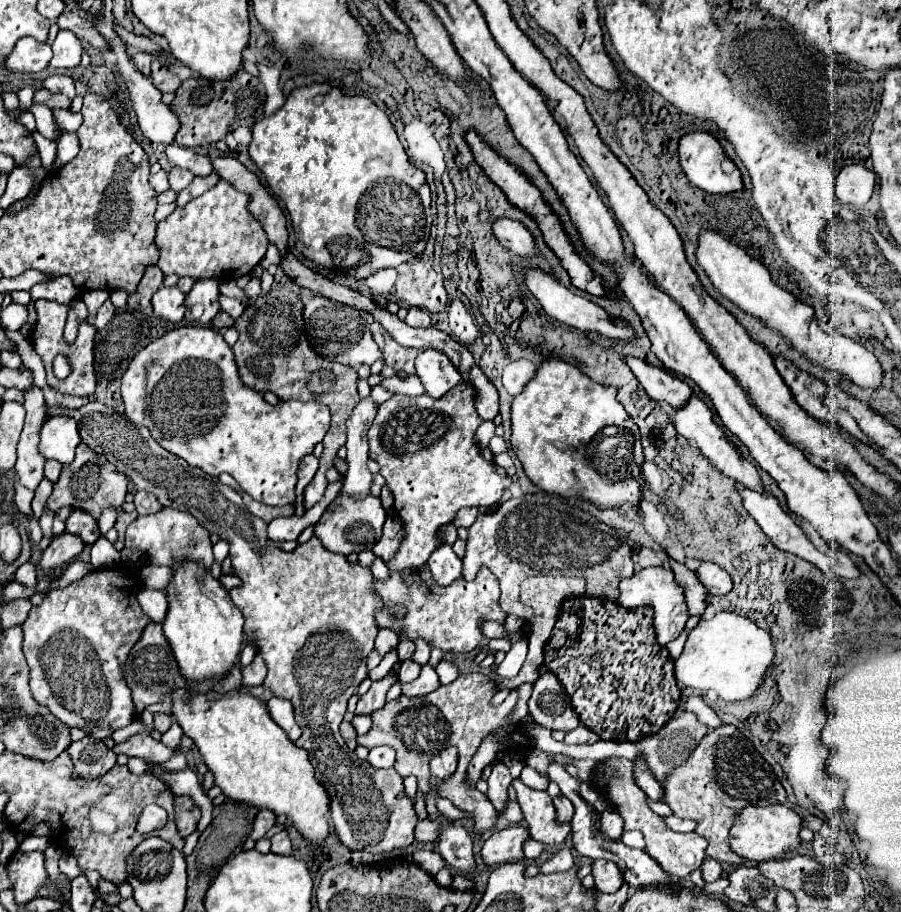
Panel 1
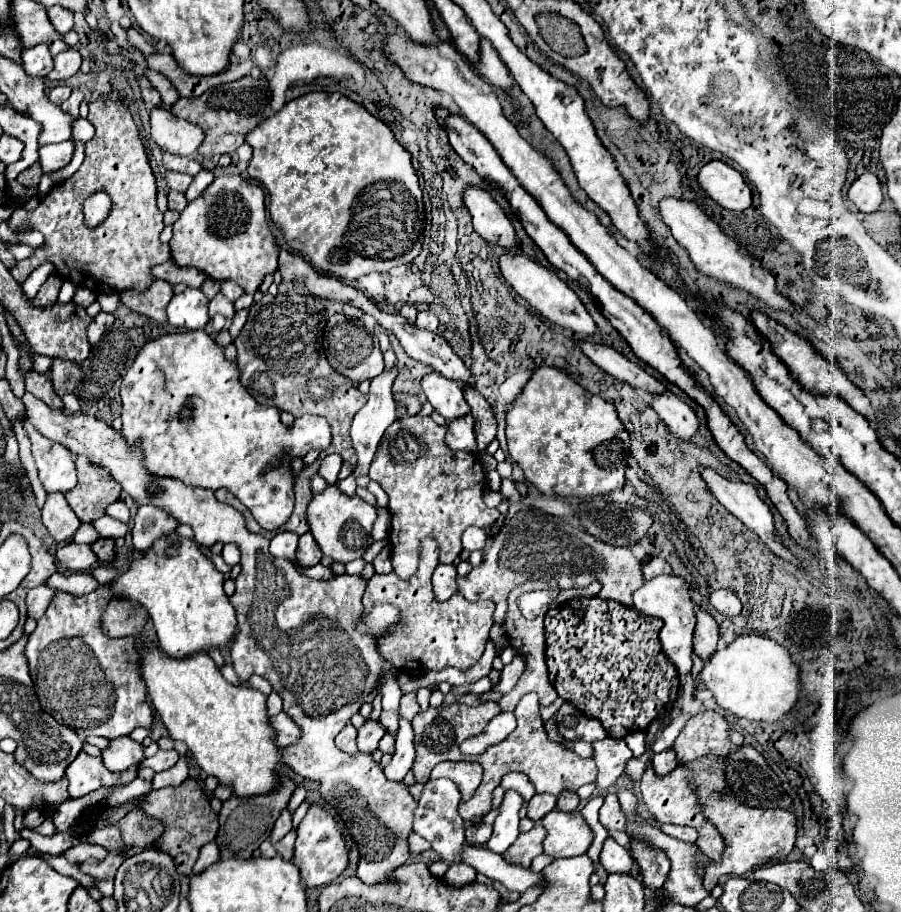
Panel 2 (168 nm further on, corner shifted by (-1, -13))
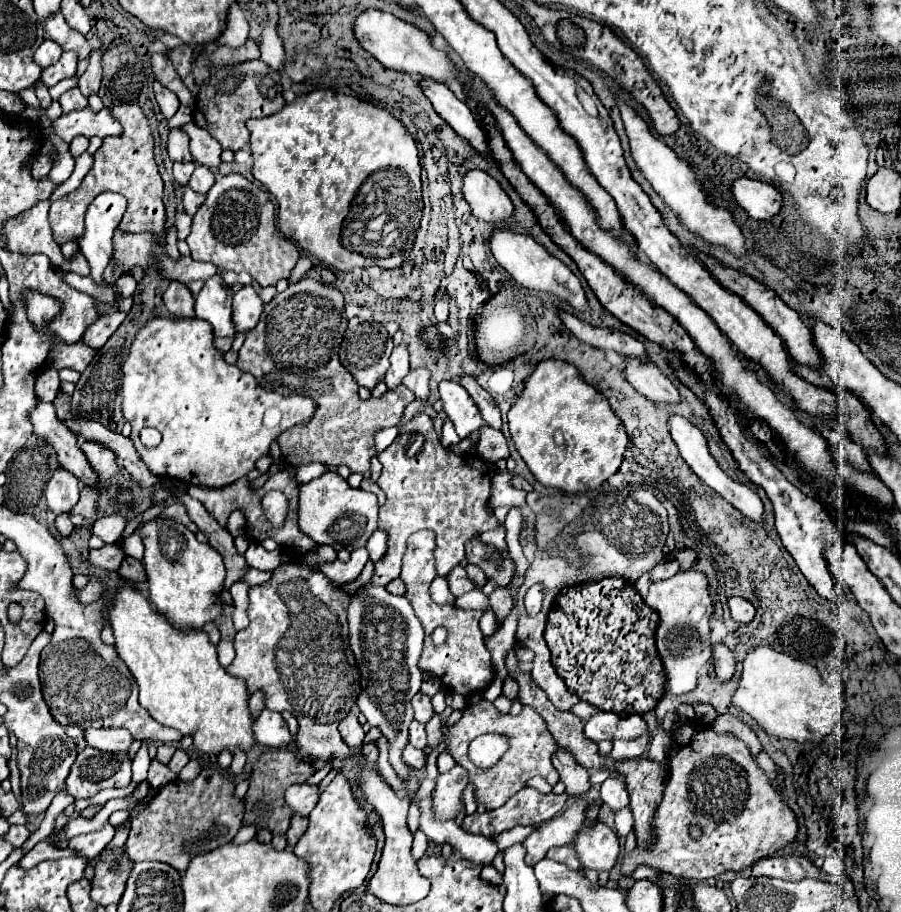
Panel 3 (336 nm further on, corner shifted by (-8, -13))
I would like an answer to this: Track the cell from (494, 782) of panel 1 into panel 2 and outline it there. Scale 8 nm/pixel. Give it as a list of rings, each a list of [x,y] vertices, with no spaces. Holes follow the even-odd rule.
[[[508,790],[506,792],[506,796],[504,796],[504,802],[502,802],[502,806],[498,808],[500,810],[500,814],[498,814],[498,818],[496,818],[496,822],[494,822],[494,832],[492,832],[492,838],[490,838],[490,842],[486,844],[490,850],[494,850],[494,852],[498,852],[498,854],[504,854],[514,842],[516,842],[516,838],[518,838],[518,822],[520,822],[520,818],[518,818],[518,810],[520,810],[520,806],[522,806],[522,796],[518,794],[518,792],[514,792],[514,790]]]

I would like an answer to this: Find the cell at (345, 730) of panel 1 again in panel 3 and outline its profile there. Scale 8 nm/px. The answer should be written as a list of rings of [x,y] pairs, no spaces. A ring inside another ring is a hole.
[[[351,712],[347,718],[343,718],[343,720],[339,722],[339,732],[341,732],[343,740],[345,740],[349,746],[361,748],[363,738],[365,738],[365,732],[363,732],[363,728],[361,728],[355,712]]]

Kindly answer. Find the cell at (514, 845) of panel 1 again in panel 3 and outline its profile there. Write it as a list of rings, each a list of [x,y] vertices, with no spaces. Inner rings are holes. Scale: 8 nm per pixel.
[[[577,798],[563,814],[539,824],[531,836],[523,842],[527,850],[527,864],[533,866],[545,858],[553,846],[565,846],[573,840],[585,818],[585,798]]]

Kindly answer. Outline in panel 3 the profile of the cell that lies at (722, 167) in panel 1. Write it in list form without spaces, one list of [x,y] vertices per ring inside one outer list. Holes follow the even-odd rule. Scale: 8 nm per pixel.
[[[737,178],[731,182],[731,194],[735,202],[755,220],[769,220],[781,208],[781,194],[771,188],[771,184],[759,180]]]

